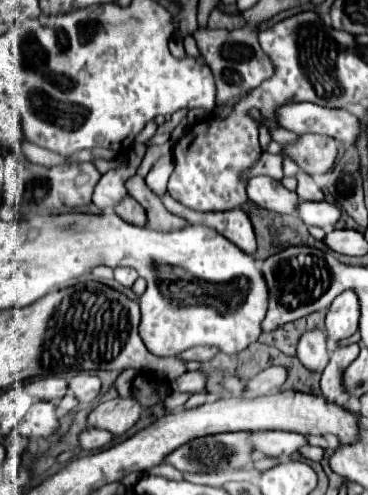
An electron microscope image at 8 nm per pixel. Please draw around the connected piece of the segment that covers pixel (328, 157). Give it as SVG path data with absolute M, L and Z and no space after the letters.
M301 135L299 143L285 145L285 155L289 155L307 175L325 175L333 169L337 159L337 143L325 135Z

